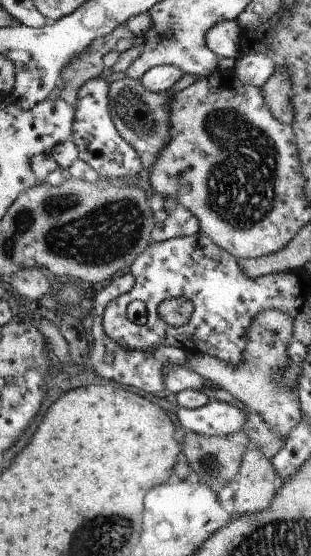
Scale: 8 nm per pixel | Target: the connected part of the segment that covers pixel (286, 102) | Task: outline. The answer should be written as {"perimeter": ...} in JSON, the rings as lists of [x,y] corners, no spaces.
{"perimeter":[[[286,67],[275,70],[263,85],[262,95],[265,95],[266,107],[270,108],[278,120],[283,124],[291,124],[294,121],[293,89],[290,71]]]}

